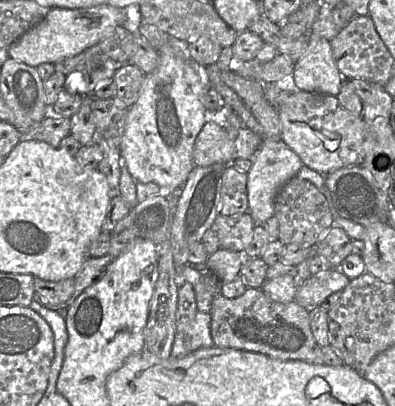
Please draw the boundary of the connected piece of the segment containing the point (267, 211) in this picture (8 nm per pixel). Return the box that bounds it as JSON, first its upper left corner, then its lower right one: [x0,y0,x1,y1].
[248,140,303,225]

